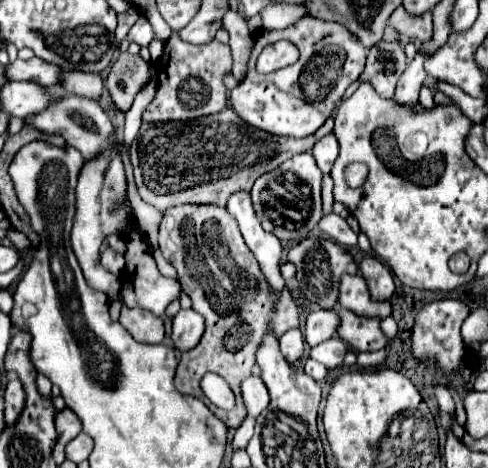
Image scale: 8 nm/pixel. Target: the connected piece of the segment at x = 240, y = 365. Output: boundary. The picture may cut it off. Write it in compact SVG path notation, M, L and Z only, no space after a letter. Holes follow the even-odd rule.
M180 205L168 209L160 221L158 247L164 259L176 267L182 291L190 295L194 303L192 309L206 321L206 331L200 343L192 351L188 351L188 355L182 355L178 363L174 379L176 389L184 395L198 397L220 421L236 429L246 417L240 397L240 383L242 379L250 377L250 371L256 363L256 347L264 337L264 331L268 331L268 319L272 319L272 329L276 331L276 337L280 337L288 329L298 327L298 307L294 305L290 291L284 289L276 311L272 311L272 295L268 295L268 283L264 283L264 275L260 275L256 259L252 259L252 253L248 251L240 235L236 219L232 219L232 215L222 207ZM204 373L216 373L224 377L224 381L232 387L236 397L236 407L232 411L218 409L202 393L200 379L204 377Z

